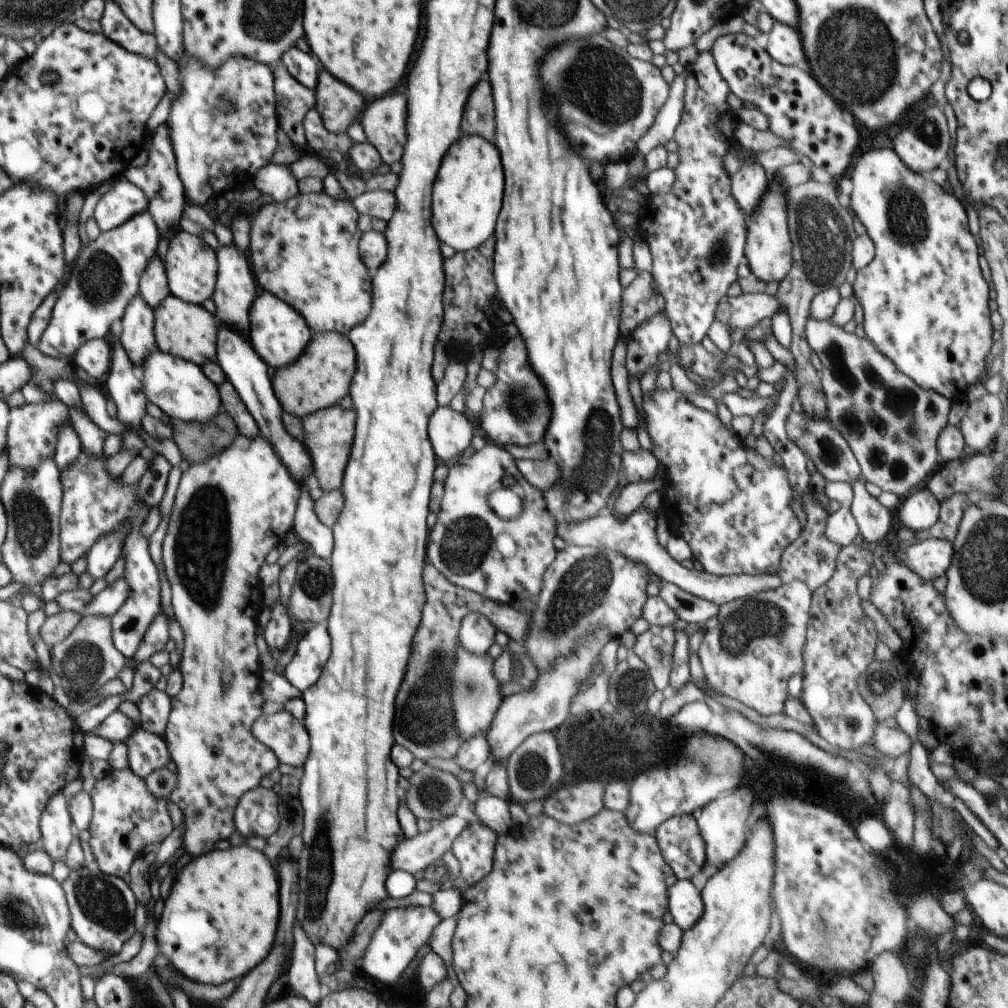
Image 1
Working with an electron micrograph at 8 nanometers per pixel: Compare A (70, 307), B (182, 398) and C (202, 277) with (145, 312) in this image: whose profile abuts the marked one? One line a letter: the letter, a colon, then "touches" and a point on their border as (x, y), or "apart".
A: touches (128, 305)
B: touches (145, 359)
C: apart

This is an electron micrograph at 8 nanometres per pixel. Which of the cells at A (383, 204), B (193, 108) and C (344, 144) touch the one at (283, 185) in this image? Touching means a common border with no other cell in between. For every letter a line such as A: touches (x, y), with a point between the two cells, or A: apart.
A: apart
B: touches (260, 168)
C: apart

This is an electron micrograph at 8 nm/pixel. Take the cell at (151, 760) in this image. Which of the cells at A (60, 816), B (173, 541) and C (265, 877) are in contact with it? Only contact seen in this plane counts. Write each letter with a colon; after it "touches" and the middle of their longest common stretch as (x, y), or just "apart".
A: apart
B: touches (167, 748)
C: apart

